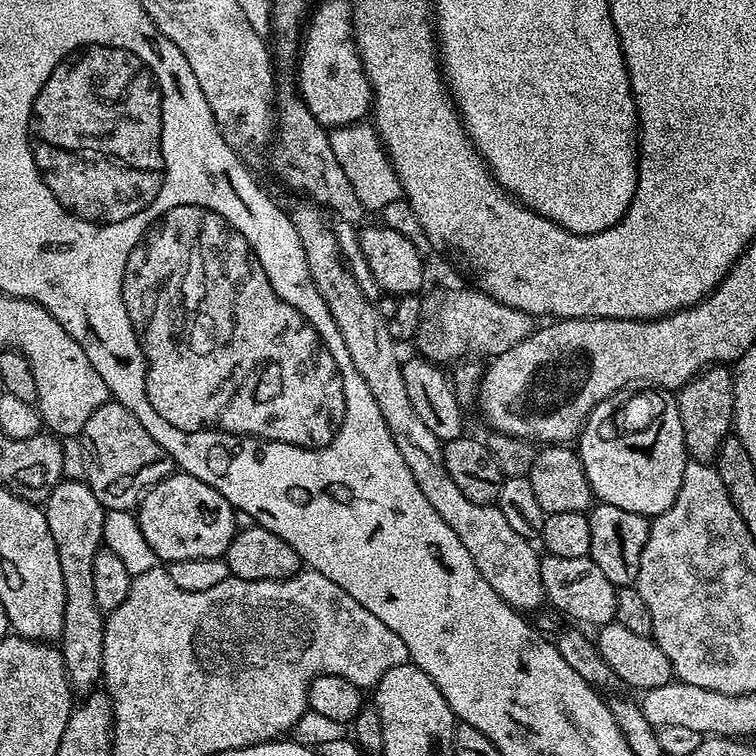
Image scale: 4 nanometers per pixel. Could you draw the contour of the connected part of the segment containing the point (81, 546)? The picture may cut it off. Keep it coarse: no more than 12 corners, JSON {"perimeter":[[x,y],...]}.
{"perimeter":[[83,479],[43,505],[66,590],[58,647],[73,693],[104,675],[94,554],[106,510]]}

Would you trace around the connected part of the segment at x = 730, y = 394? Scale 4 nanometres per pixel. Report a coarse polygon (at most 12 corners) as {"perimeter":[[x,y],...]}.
{"perimeter":[[713,366],[675,393],[689,457],[715,461],[736,382]]}

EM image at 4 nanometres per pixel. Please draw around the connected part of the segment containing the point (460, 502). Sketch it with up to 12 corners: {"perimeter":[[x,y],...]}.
{"perimeter":[[291,209],[310,278],[414,482],[517,612],[546,600],[541,553],[470,502],[418,418],[385,313],[325,213]]}

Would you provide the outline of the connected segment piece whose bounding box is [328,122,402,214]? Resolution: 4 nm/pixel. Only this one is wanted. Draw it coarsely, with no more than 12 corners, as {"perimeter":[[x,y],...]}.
{"perimeter":[[371,123],[328,137],[365,213],[401,199],[400,179]]}

